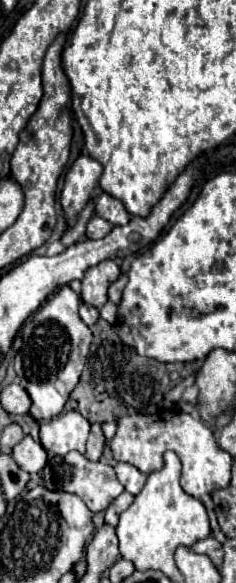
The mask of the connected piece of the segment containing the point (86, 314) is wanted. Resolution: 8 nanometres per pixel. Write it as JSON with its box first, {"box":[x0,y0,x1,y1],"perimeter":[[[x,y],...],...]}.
{"box":[79,303,99,327],"perimeter":[[[81,303],[81,307],[79,307],[79,315],[89,327],[93,327],[99,319],[99,311],[93,305],[85,305],[85,303]]]}

